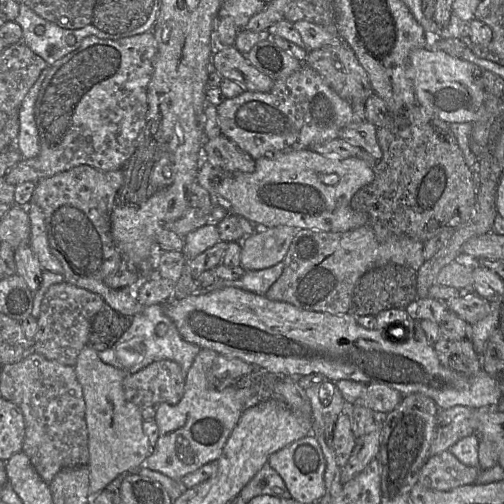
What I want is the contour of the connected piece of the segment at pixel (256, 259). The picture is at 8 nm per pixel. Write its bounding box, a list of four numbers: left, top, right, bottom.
[240,226,297,270]

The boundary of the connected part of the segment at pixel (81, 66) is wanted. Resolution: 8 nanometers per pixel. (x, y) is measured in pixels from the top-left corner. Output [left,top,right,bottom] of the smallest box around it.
[4,31,156,186]

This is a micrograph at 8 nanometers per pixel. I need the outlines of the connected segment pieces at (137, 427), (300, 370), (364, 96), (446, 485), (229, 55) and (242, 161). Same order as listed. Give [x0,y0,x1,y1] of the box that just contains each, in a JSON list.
[[74,346,152,497],[166,286,503,409],[303,34,374,105],[419,451,481,491],[212,46,274,92],[203,135,255,173]]

